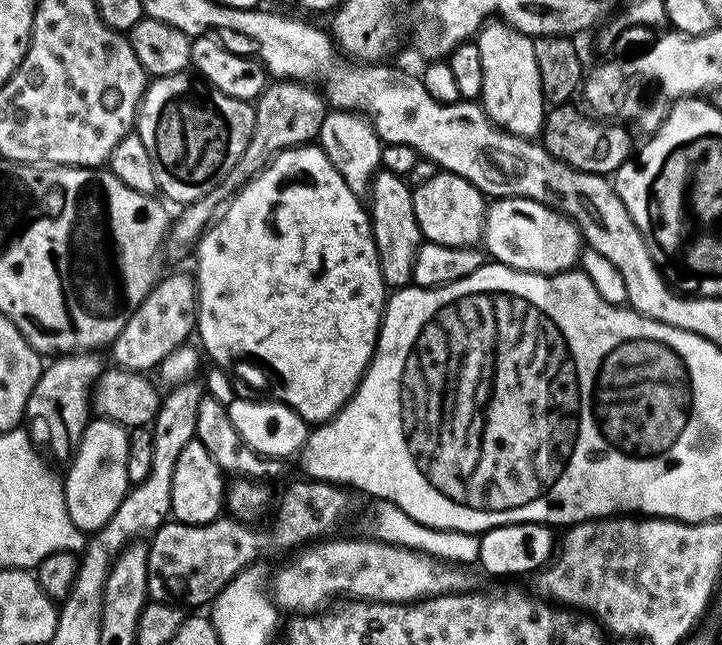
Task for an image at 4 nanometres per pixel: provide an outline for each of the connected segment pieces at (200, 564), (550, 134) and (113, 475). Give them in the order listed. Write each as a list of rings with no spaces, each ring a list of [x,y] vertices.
[[[299,478],[299,479],[300,480],[294,481],[293,484],[290,485],[289,488],[286,489],[285,492],[281,494],[280,505],[278,505],[277,508],[276,508],[276,517],[273,518],[272,525],[270,525],[269,528],[256,528],[256,527],[260,527],[260,526],[253,526],[251,523],[248,523],[248,522],[245,522],[245,521],[242,521],[242,520],[237,520],[237,519],[233,518],[231,515],[228,515],[228,514],[221,515],[219,520],[211,520],[210,522],[206,522],[205,524],[183,524],[183,522],[181,522],[181,520],[173,520],[173,519],[169,519],[167,522],[161,524],[160,527],[157,528],[156,531],[152,533],[152,535],[150,537],[150,543],[148,544],[148,594],[149,594],[149,597],[151,597],[151,599],[153,601],[155,601],[155,603],[158,603],[158,604],[175,604],[177,606],[183,606],[185,609],[188,609],[188,610],[203,609],[203,608],[200,608],[200,607],[203,606],[203,604],[204,604],[204,607],[211,605],[212,601],[216,599],[216,595],[218,595],[218,593],[221,590],[223,590],[223,588],[225,588],[230,583],[230,581],[232,581],[232,579],[234,579],[234,577],[236,575],[238,575],[241,571],[243,571],[249,565],[255,565],[257,562],[263,561],[264,560],[264,559],[262,559],[263,556],[272,556],[272,555],[275,554],[275,552],[288,552],[288,551],[291,550],[291,548],[296,548],[296,547],[297,547],[296,549],[299,549],[301,546],[307,545],[309,542],[317,541],[319,538],[324,538],[324,537],[327,537],[329,534],[332,534],[332,533],[327,534],[327,532],[334,531],[335,528],[338,527],[339,524],[342,523],[343,520],[347,518],[348,511],[350,511],[351,508],[352,508],[353,493],[351,491],[349,491],[349,489],[347,487],[341,486],[339,484],[328,484],[324,480],[314,480],[314,479],[311,479],[311,478]]]
[[[572,102],[557,104],[545,115],[542,133],[542,143],[545,150],[555,160],[577,168],[580,172],[589,172],[605,178],[611,177],[633,155],[633,133],[624,126],[605,127],[603,123],[597,122],[591,115],[585,114],[583,111],[580,113],[574,105],[575,103]]]
[[[94,418],[89,421],[62,482],[67,512],[77,531],[84,534],[96,532],[113,517],[121,505],[122,498],[130,487],[128,453],[129,438],[125,427],[108,419]]]

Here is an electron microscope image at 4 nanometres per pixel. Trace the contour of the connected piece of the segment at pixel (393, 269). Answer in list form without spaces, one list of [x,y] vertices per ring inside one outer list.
[[[381,169],[371,181],[371,196],[368,210],[383,280],[389,289],[399,290],[411,283],[413,260],[424,240],[414,215],[412,188],[403,177]]]

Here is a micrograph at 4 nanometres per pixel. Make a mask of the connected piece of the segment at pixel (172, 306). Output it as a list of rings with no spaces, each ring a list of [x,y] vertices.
[[[176,272],[173,276],[165,275],[145,298],[142,306],[134,310],[130,322],[122,326],[122,334],[110,346],[115,367],[132,372],[151,373],[159,369],[160,363],[175,348],[181,348],[196,327],[196,281],[191,275]]]

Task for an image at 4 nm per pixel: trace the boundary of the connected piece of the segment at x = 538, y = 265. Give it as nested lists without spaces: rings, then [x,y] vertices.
[[[501,196],[493,199],[487,205],[482,244],[487,255],[495,263],[505,264],[523,272],[540,272],[544,276],[569,271],[581,259],[582,253],[580,230],[567,216],[561,216],[553,208],[548,208],[544,204],[526,198],[514,198],[513,196]]]

